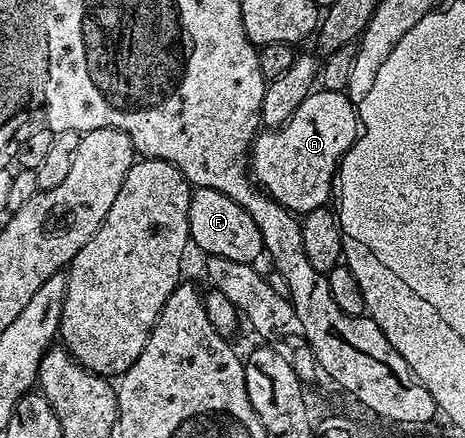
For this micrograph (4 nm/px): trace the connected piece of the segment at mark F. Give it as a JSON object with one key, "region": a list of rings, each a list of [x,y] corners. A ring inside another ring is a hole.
{"region":[[[196,189],[193,192],[188,216],[188,236],[208,257],[225,257],[250,265],[259,262],[259,257],[264,253],[264,236],[258,231],[258,223],[254,223],[251,215],[241,205],[234,203],[234,199],[213,189]]]}

